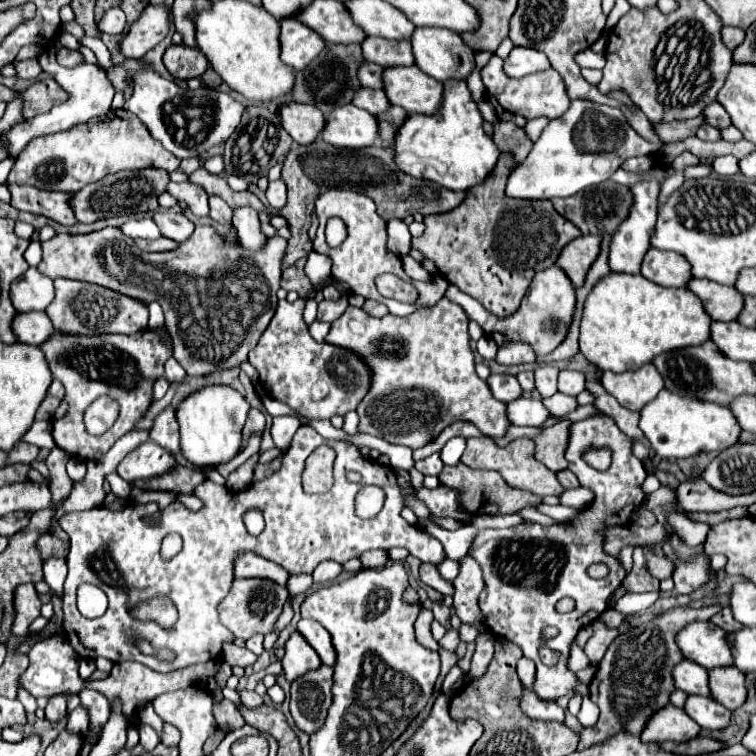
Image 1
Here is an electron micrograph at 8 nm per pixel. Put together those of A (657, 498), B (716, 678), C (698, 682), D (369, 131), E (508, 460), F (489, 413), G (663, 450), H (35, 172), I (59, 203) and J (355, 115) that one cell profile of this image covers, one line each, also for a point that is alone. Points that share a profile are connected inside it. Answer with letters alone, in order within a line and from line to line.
A
B
C
D J
E
F
G
H
I

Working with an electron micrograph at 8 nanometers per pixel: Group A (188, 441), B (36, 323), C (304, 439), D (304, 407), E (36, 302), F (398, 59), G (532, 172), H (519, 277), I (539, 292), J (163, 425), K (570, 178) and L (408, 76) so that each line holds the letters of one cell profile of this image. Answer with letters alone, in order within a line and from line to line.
A
B
C
D
E
F
G K
H
I
J
L

